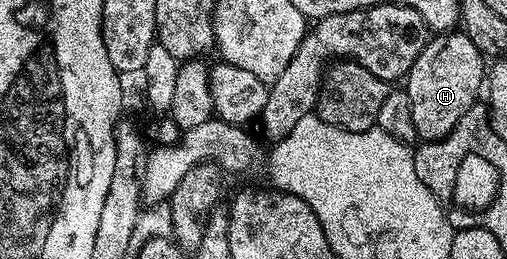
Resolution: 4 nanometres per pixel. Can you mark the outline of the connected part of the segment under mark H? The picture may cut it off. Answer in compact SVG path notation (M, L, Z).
M463 30L441 32L429 39L406 77L410 114L414 114L416 135L421 141L440 140L451 134L462 114L481 99L486 84L484 63L484 53L470 42Z

